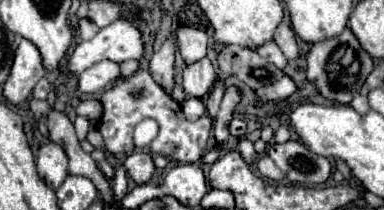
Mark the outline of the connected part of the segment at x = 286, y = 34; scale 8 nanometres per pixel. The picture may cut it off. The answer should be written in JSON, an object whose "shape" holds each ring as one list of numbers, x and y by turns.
{"shape":[[280,24,274,32,274,42,280,46,280,50,284,52,284,56,288,60,294,60,300,56,298,52,298,44,296,44,296,34,288,24]]}

